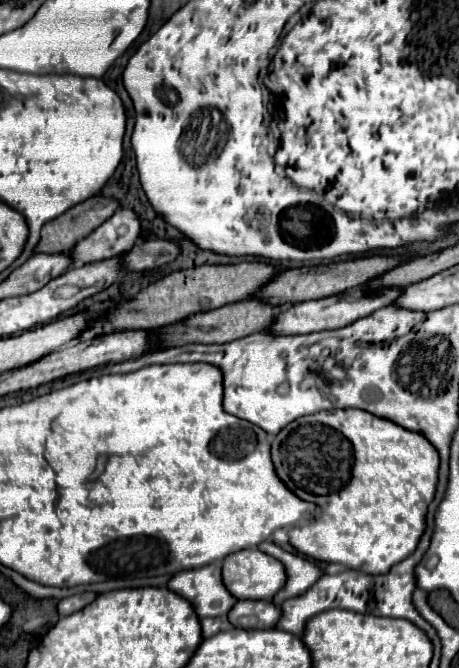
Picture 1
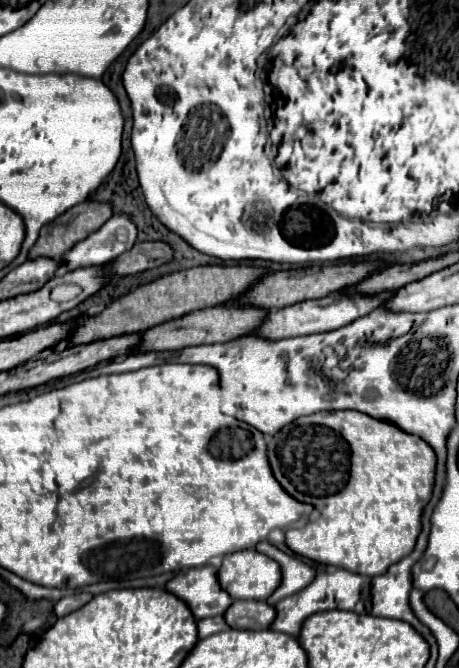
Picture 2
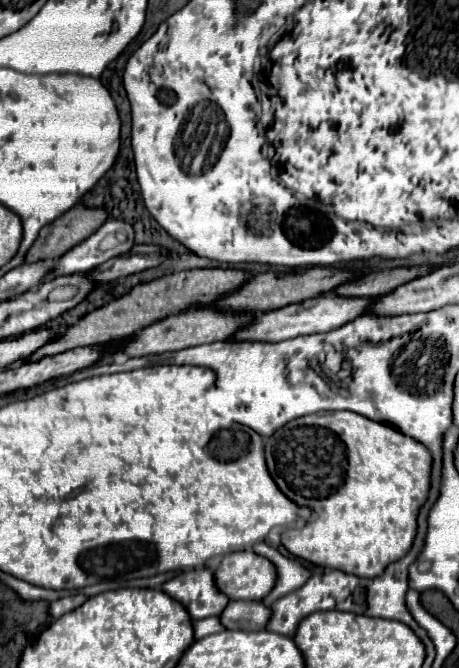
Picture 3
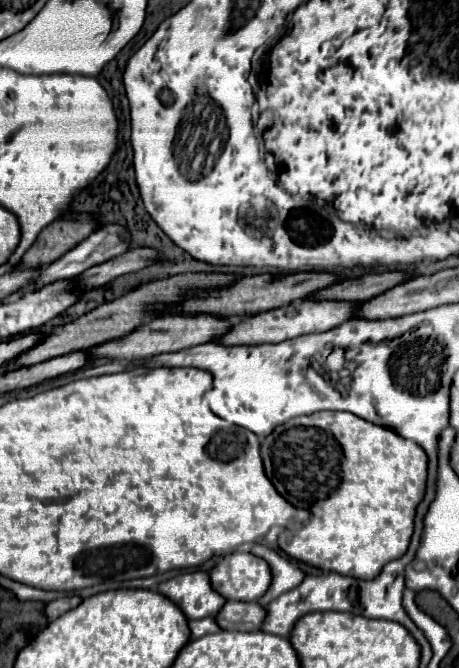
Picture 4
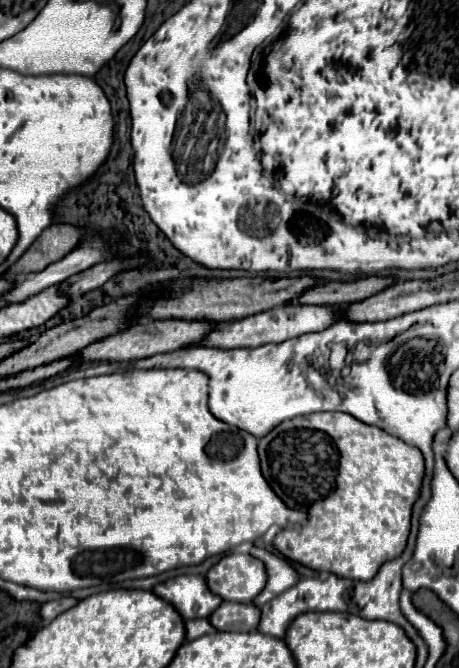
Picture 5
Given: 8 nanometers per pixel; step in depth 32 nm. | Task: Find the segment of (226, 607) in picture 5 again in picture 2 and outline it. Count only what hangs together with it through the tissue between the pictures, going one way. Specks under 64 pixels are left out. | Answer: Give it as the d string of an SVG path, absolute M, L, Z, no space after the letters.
M236 600L224 612L224 620L230 628L240 630L264 630L272 624L276 610L258 600Z

